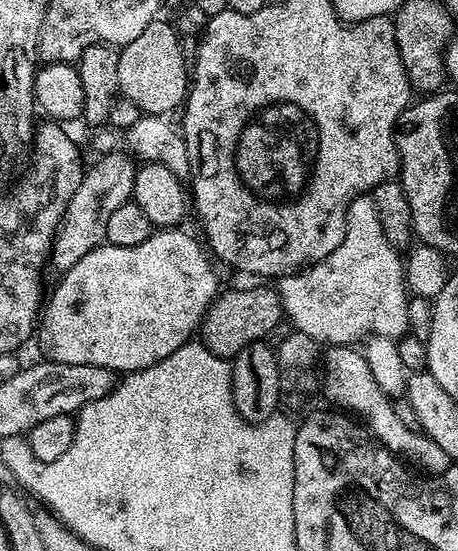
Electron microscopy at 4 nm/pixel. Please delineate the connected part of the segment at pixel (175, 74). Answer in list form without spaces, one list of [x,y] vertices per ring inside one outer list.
[[[157,18],[141,31],[132,42],[120,48],[118,91],[132,98],[143,114],[160,116],[183,107],[188,91],[188,56],[182,53],[178,32],[170,24]]]

